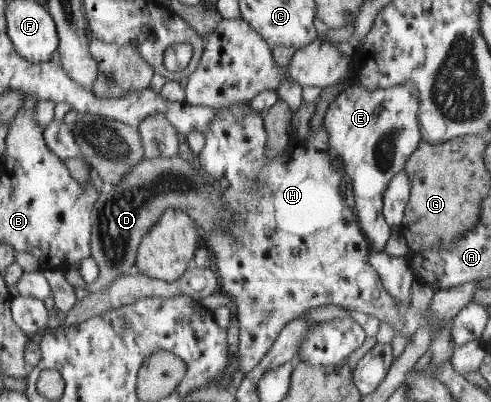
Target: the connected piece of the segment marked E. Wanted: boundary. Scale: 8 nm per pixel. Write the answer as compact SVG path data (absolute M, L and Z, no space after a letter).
M414 80L376 90L352 86L336 96L323 118L332 149L340 155L344 173L352 180L360 230L368 239L372 253L385 251L392 233L391 224L383 214L383 194L423 140L419 129L419 102L420 91Z

